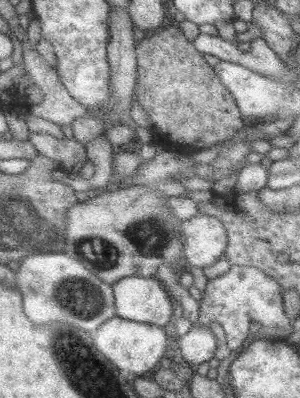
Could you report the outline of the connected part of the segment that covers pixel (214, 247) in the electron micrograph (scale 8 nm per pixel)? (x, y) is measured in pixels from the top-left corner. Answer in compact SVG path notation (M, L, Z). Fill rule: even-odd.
M197 215L183 221L180 227L184 265L206 270L226 250L223 224L213 215Z

